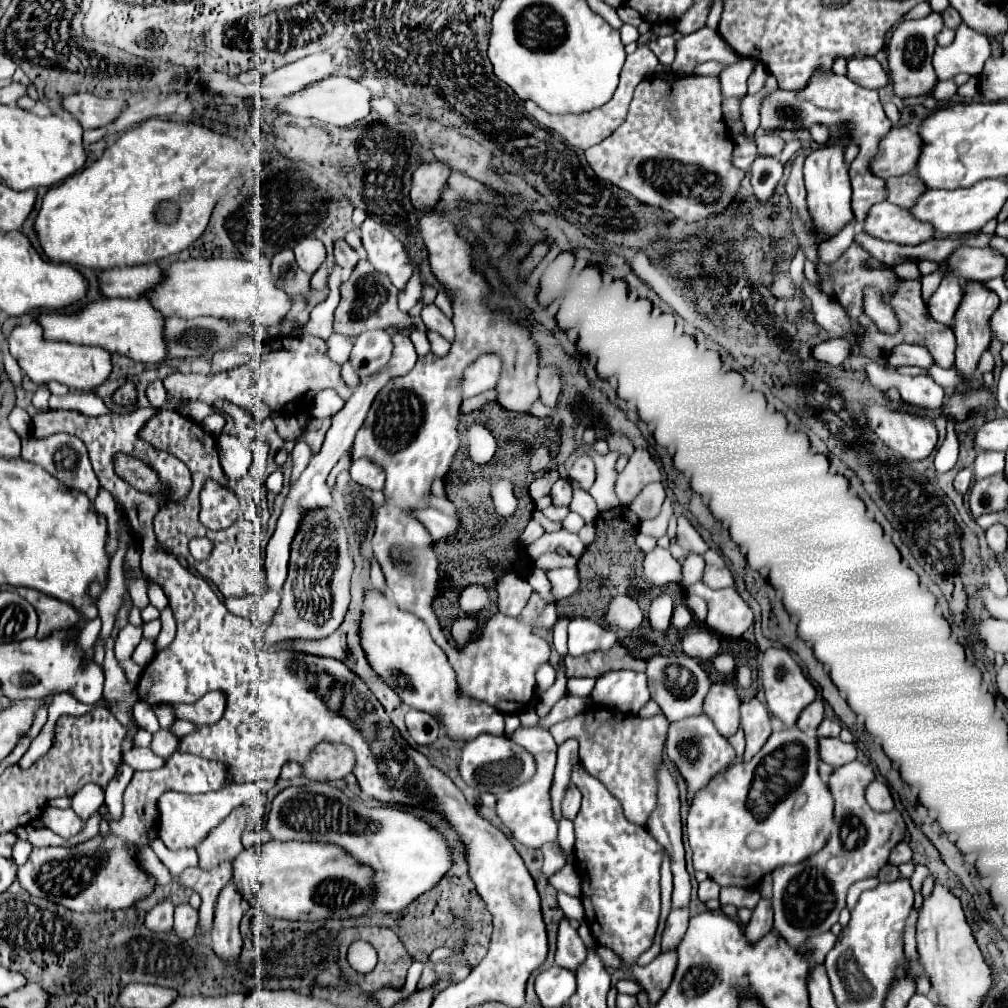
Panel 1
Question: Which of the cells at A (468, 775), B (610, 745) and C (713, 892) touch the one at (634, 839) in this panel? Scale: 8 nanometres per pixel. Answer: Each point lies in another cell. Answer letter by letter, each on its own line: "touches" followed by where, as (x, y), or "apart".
A: apart
B: touches (612, 795)
C: apart

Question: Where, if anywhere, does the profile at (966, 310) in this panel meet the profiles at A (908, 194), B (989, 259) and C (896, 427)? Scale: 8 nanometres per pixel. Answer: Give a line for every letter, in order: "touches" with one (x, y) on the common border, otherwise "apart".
A: apart
B: touches (976, 281)
C: apart

